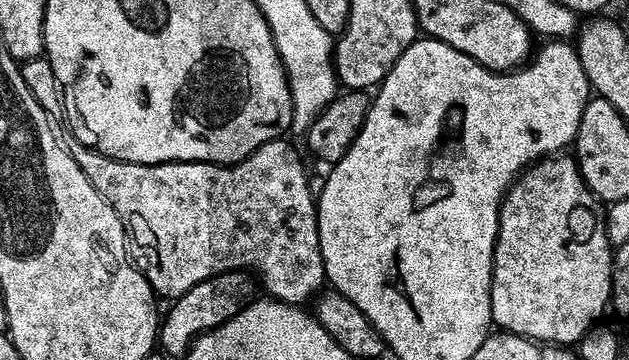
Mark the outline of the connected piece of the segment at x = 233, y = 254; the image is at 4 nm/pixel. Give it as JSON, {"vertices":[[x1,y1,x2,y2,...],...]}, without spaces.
{"vertices":[[71,131,65,132,62,140,65,151,72,156,74,163,78,163,78,167,82,167,82,175,86,175,86,179,90,179,94,191,98,191,98,195,102,195,106,199,106,203,110,203,110,207,114,207,114,211,122,219,124,232,131,245,130,253,134,258,134,264,143,273,144,278,148,280,152,292,156,294,157,298,175,299,181,297,183,293,190,291,190,287,194,287,199,281,205,281,214,275,235,269,251,271,258,278,263,292,264,289,268,292,265,294,271,300,285,301,287,305,307,306,307,301,309,300,309,304,325,288,324,260,320,254,318,223,316,222,318,201,314,196,314,189,312,193,311,187,308,186,308,173,304,170,303,163,300,162,300,153,288,142,288,139,277,139,266,143,255,149,249,157,244,157,233,165,213,165,211,161,167,161,161,165,139,165,129,161,119,161,104,153,99,153,92,146,83,145]]}

